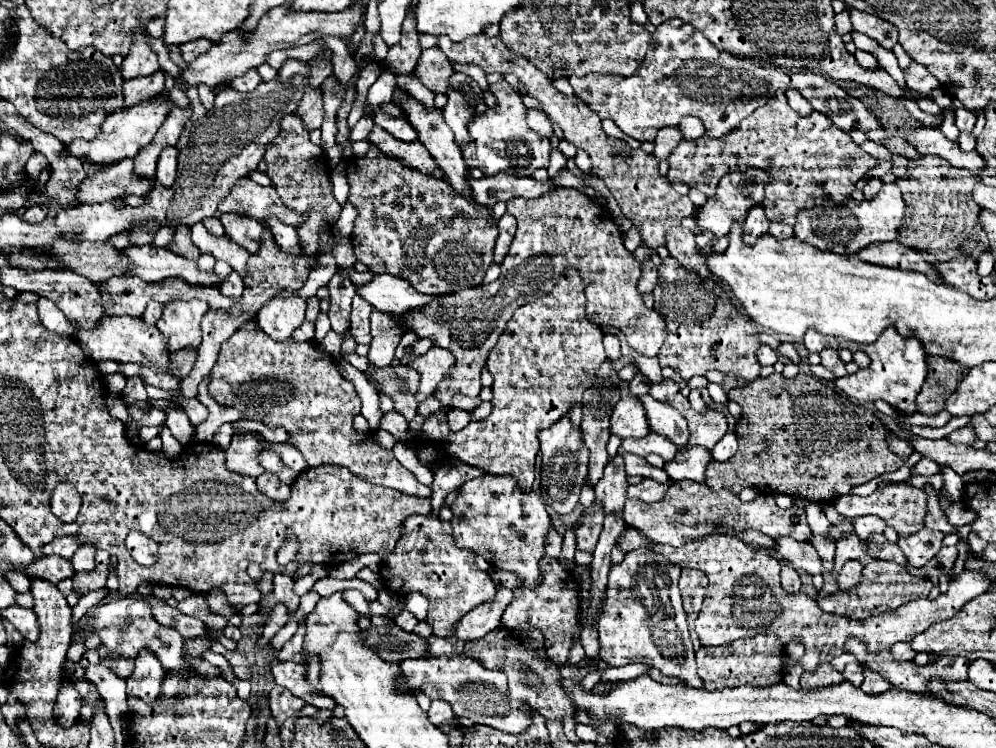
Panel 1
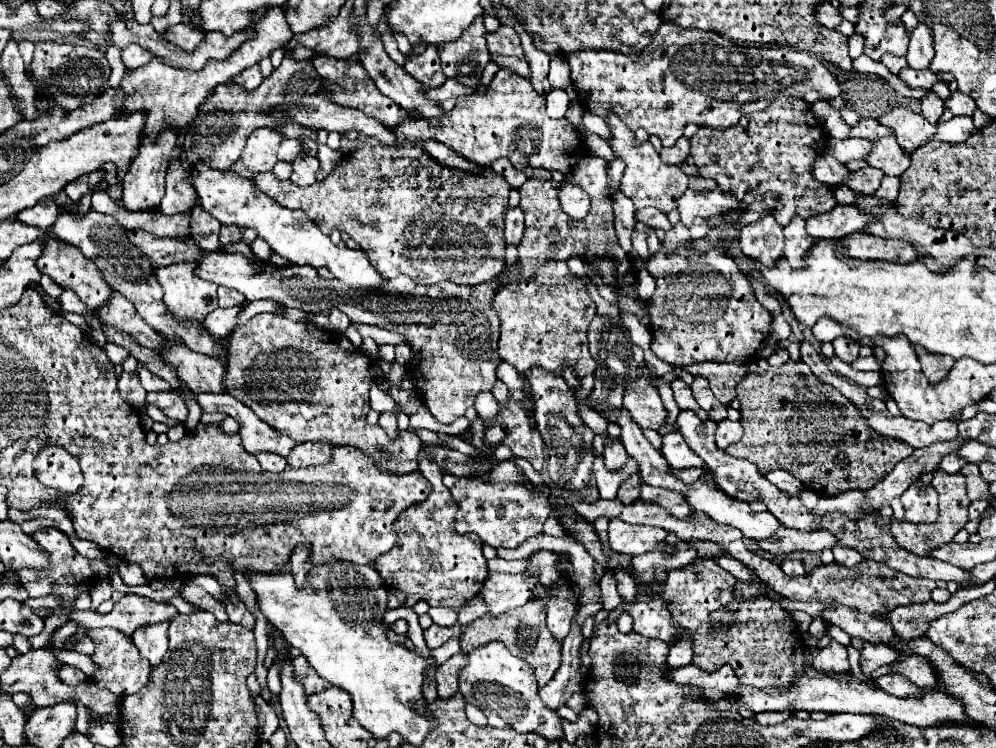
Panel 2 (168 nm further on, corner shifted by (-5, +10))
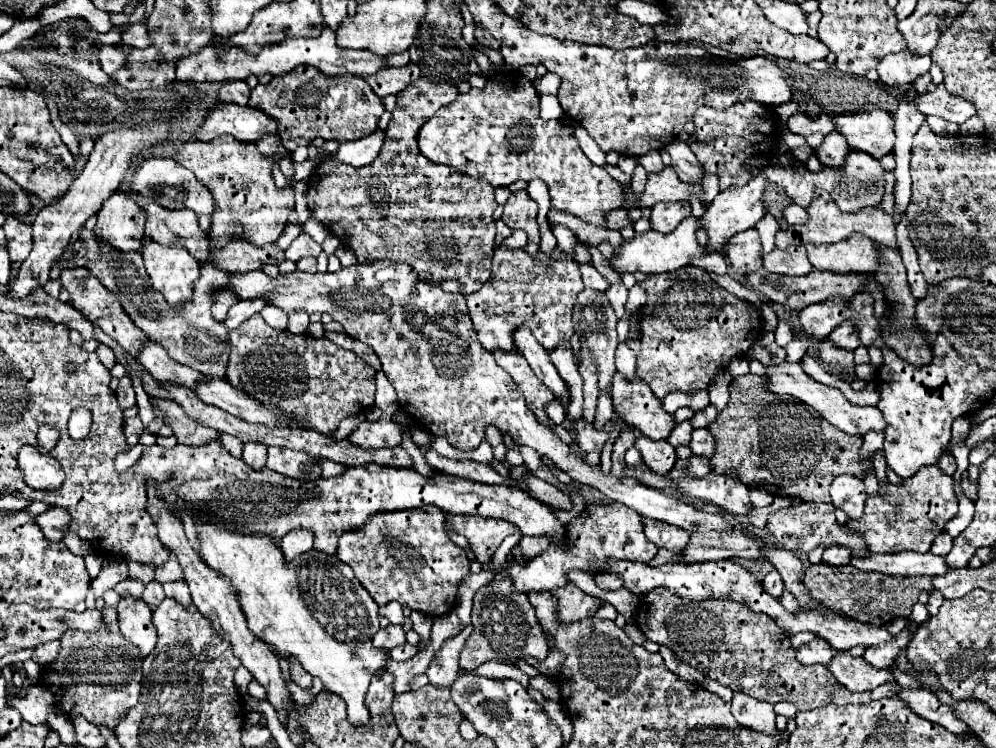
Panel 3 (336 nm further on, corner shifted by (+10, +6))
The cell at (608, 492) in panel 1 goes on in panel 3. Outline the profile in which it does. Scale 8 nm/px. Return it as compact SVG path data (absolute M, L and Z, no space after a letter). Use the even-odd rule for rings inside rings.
M562 398L560 402L562 402L564 410L566 410L566 420L564 420L562 424L566 426L568 432L570 432L570 430L576 432L576 442L578 442L578 446L582 448L582 452L602 450L604 444L606 444L606 440L608 440L608 434L596 430L594 424L592 424L592 422L586 422L584 418L578 418L576 422L572 422L570 416L568 416L568 404L570 404L570 400L568 400L568 398Z

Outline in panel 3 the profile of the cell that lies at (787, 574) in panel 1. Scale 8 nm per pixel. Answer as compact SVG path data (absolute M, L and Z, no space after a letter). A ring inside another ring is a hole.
M772 570L770 574L766 574L762 586L764 586L764 590L766 590L768 594L772 594L772 596L776 596L776 598L780 598L782 592L784 592L784 582L782 582L782 578L780 578L780 574L778 574L776 570Z

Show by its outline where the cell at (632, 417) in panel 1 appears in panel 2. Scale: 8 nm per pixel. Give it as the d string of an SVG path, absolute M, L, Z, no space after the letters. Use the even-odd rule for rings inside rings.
M643 376L629 392L625 392L623 408L631 414L631 418L643 430L645 428L659 430L665 416L667 416L667 412L665 412L665 408L661 404L661 398L659 398L659 390L653 388Z

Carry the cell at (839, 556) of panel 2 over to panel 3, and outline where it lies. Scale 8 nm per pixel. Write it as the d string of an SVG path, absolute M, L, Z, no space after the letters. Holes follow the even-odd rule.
M828 546L826 552L824 552L824 556L822 556L822 562L824 564L832 564L832 566L840 566L840 564L848 562L850 554L852 552L846 546L832 546L832 548Z

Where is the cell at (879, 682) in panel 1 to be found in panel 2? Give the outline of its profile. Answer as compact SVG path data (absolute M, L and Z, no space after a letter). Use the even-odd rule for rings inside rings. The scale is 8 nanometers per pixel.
M889 672L889 674L881 676L881 678L877 678L875 684L881 690L885 690L889 694L895 694L899 698L905 698L905 696L921 696L921 694L927 692L927 690L921 690L921 688L913 686L911 682L907 682L907 678L903 678L903 674L895 674L895 672Z

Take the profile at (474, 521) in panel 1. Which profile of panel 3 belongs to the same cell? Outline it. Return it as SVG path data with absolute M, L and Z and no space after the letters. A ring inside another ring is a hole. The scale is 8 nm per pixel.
M452 516L450 518L452 530L466 536L470 542L470 548L480 564L490 562L496 548L502 544L502 540L510 534L514 534L516 526L494 520L494 518L480 518L480 516Z

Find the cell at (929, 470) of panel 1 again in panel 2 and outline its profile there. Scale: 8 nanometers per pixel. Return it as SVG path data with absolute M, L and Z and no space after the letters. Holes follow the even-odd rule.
M947 454L947 458L943 458L943 462L939 462L939 468L945 472L959 472L967 462L963 462L963 458L957 458L953 454Z

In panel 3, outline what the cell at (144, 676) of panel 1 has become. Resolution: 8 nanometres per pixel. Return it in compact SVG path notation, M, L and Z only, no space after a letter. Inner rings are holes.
M130 592L120 594L118 602L118 624L120 632L148 656L156 646L156 628L152 624L152 610L142 598L132 596Z

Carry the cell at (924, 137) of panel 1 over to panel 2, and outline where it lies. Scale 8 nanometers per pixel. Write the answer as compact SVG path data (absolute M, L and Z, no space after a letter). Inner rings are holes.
M903 106L893 108L891 112L883 114L883 118L879 118L879 122L895 130L895 138L897 138L899 146L903 146L903 150L907 150L907 152L913 152L915 148L919 148L923 142L931 140L937 132L937 126L927 122L923 118L923 114L917 114Z

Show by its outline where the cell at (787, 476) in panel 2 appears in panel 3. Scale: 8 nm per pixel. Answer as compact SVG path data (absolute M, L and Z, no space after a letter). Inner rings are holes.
M698 428L692 432L692 444L690 444L692 452L698 456L706 456L712 458L714 454L714 438L706 428Z

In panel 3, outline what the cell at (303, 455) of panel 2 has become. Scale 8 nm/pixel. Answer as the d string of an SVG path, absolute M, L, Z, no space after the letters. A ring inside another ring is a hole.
M324 458L320 460L320 468L322 468L322 476L324 476L324 478L332 478L332 476L336 476L336 474L340 474L340 472L346 470L344 464L336 464L336 462L324 460Z

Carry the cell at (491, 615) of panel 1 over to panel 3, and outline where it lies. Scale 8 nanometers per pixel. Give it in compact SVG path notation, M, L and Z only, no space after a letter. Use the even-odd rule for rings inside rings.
M612 502L610 504L590 504L584 516L572 518L566 524L566 546L550 544L540 556L532 558L526 566L512 564L510 576L514 578L514 588L522 592L530 590L554 590L556 586L568 584L570 570L582 570L588 574L598 574L608 568L608 560L632 560L648 562L656 556L658 546L652 546L642 532L642 518L626 505Z

